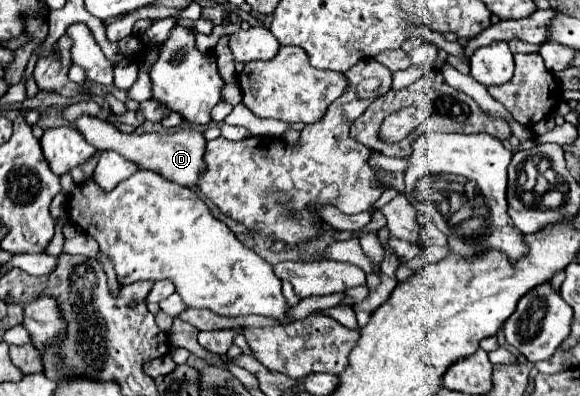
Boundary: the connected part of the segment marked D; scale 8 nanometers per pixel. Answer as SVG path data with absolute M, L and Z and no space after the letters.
M82 115L74 119L72 125L98 151L116 151L128 161L132 161L134 165L138 165L140 169L150 169L154 173L160 173L164 179L176 185L198 189L202 173L206 171L204 169L206 167L206 161L204 161L206 139L200 131L184 127L174 133L122 133L114 123L106 119L98 119L94 115Z

